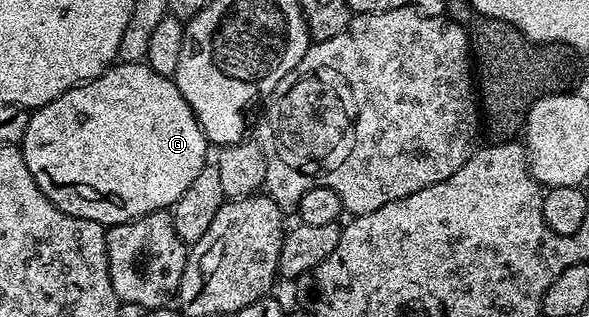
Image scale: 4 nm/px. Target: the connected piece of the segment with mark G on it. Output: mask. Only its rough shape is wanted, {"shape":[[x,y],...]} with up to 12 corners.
{"shape":[[117,62],[28,118],[42,194],[171,209],[210,145],[175,79]]}

